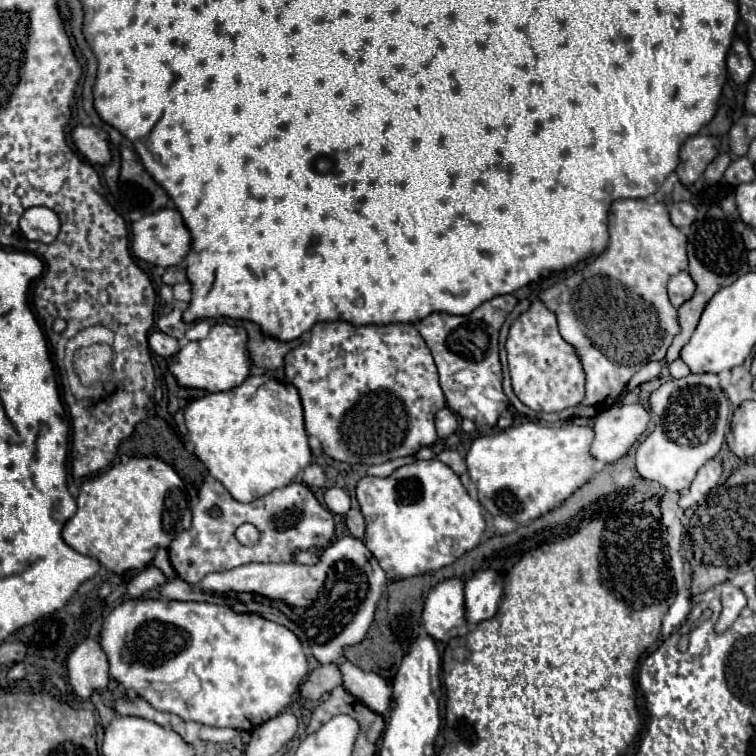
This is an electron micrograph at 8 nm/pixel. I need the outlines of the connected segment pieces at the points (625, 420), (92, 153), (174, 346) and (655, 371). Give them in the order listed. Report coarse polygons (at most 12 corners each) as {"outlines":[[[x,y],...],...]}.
{"outlines":[[[642,403],[598,413],[590,451],[618,461],[644,433]],[[74,127],[76,149],[90,161],[106,165],[110,145],[98,127]],[[154,331],[148,345],[160,357],[178,353],[178,339]],[[657,361],[644,365],[628,383],[628,393],[642,383],[659,377]]]}

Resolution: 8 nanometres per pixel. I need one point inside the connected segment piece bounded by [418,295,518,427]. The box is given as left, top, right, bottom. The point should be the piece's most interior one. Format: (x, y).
(465, 348)

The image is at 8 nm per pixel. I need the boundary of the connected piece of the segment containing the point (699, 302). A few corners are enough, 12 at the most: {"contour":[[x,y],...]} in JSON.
{"contour":[[720,207],[688,229],[696,293],[680,309],[680,357],[712,295],[748,271],[736,221]]}

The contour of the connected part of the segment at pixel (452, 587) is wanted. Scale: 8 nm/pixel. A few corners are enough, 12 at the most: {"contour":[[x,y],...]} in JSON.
{"contour":[[464,583],[434,585],[422,625],[436,641],[466,627]]}

